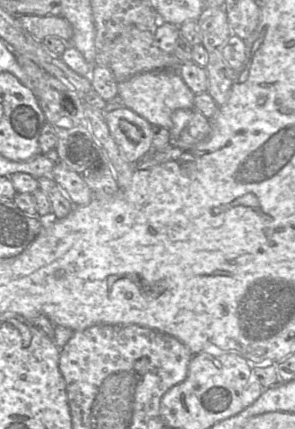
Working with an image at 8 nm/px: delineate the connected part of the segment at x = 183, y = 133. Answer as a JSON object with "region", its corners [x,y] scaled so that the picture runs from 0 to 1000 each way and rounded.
{"region":[[[603,254],[583,266],[586,296],[573,338],[593,343],[661,340],[692,329],[715,308],[715,282],[661,254]]]}

